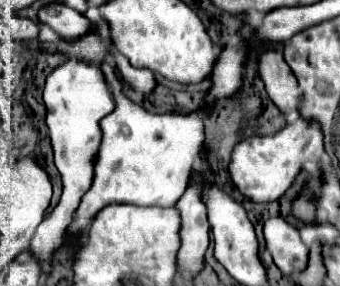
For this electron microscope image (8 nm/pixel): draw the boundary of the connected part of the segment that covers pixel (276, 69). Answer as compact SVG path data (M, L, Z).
M266 49L258 55L258 75L264 81L268 97L274 105L286 115L288 123L298 119L298 81L290 67L286 65L284 57L276 49Z

